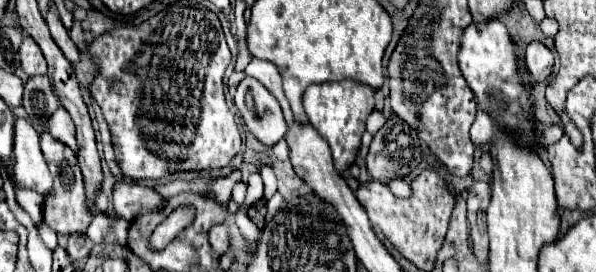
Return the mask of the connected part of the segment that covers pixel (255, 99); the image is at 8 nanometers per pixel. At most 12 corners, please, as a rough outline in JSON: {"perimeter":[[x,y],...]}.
{"perimeter":[[255,78],[235,106],[249,132],[275,146],[287,132],[281,106]]}

